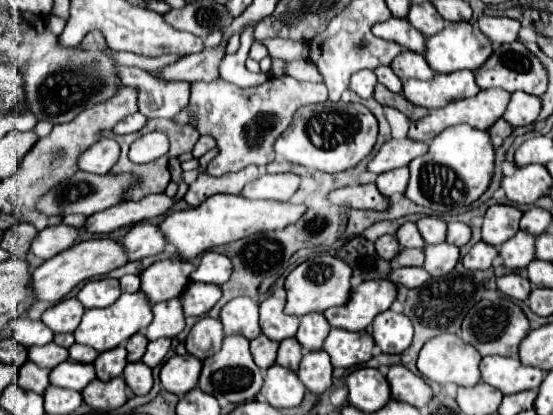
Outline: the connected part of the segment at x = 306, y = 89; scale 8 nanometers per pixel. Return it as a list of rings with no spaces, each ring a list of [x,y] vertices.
[[[291,76],[271,78],[261,86],[239,88],[231,82],[193,82],[191,84],[191,100],[179,116],[175,116],[177,124],[191,124],[195,118],[195,128],[200,135],[211,135],[217,140],[219,154],[209,162],[207,172],[211,176],[221,176],[227,172],[239,172],[249,164],[267,166],[275,160],[273,144],[287,130],[295,112],[305,104],[325,102],[327,88],[325,84],[299,82]]]

